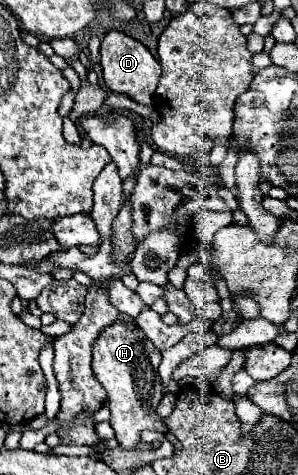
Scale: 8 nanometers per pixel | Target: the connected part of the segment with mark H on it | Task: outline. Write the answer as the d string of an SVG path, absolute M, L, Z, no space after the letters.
M117 320L107 326L93 344L91 370L109 396L111 426L121 448L137 448L143 430L167 432L167 426L157 416L157 404L161 402L161 378L159 378L161 352L135 322Z

